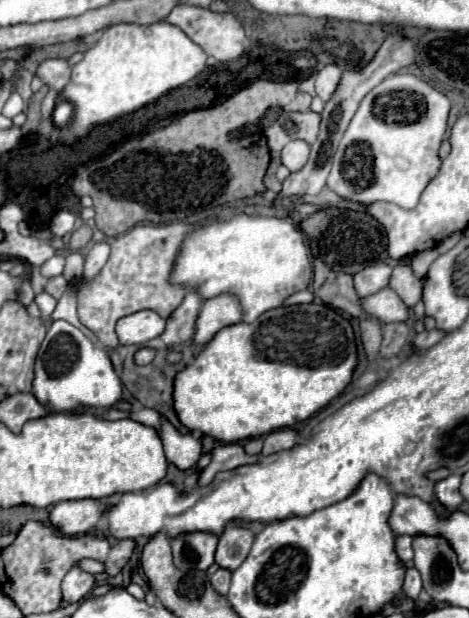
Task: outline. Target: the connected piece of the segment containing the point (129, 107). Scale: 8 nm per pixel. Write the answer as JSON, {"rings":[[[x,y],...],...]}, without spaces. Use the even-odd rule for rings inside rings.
{"rings":[[[168,22],[148,24],[146,28],[140,24],[106,28],[100,40],[86,50],[84,60],[74,64],[72,84],[64,88],[64,98],[76,108],[74,124],[88,130],[156,102],[168,90],[196,78],[206,68],[206,58],[206,52],[198,44]]]}

